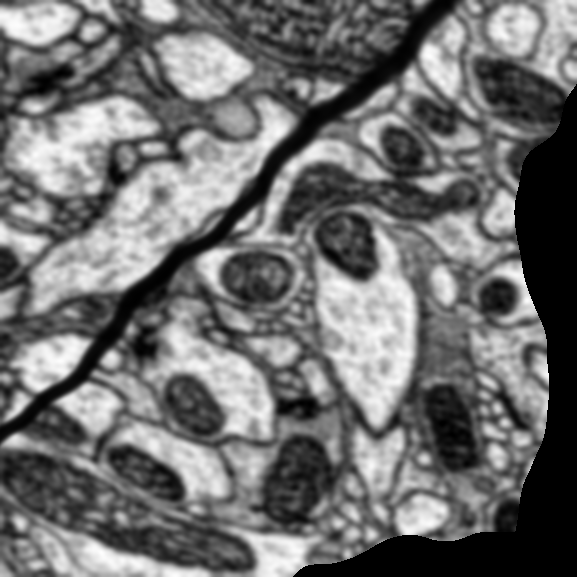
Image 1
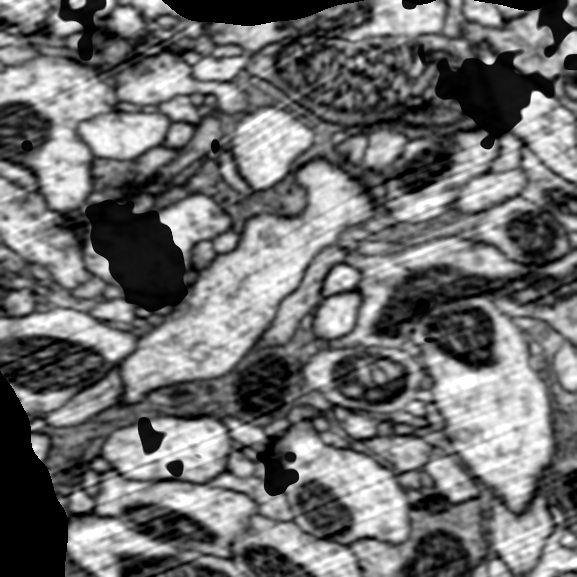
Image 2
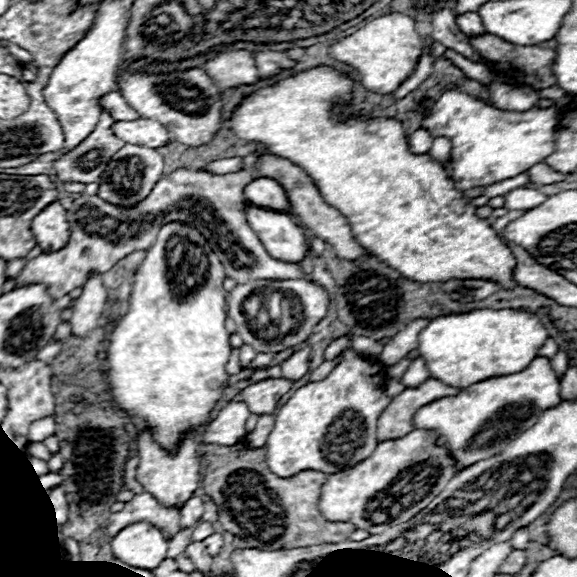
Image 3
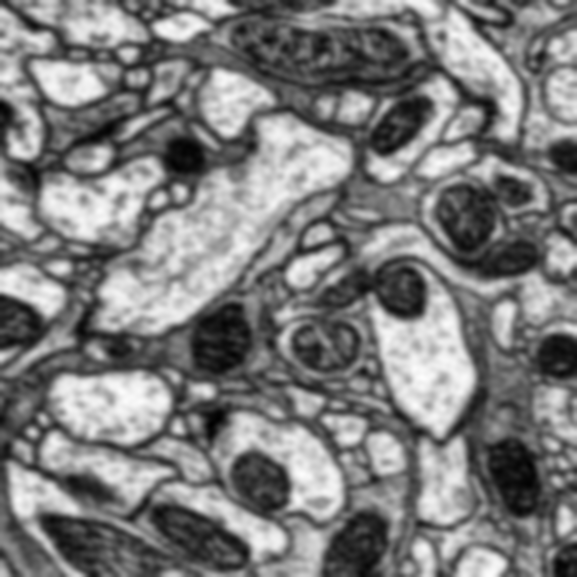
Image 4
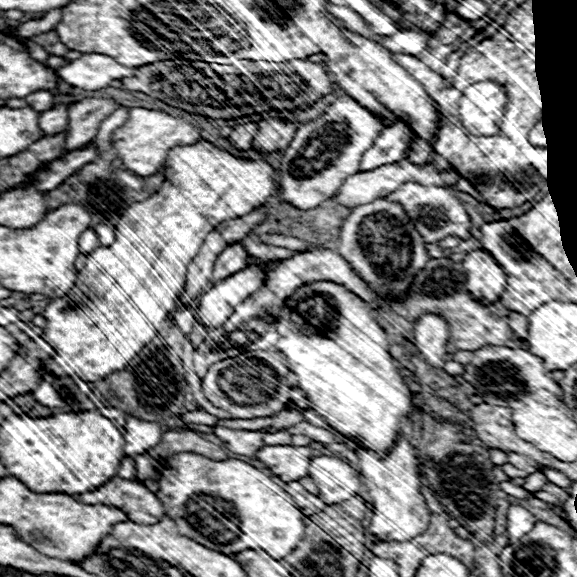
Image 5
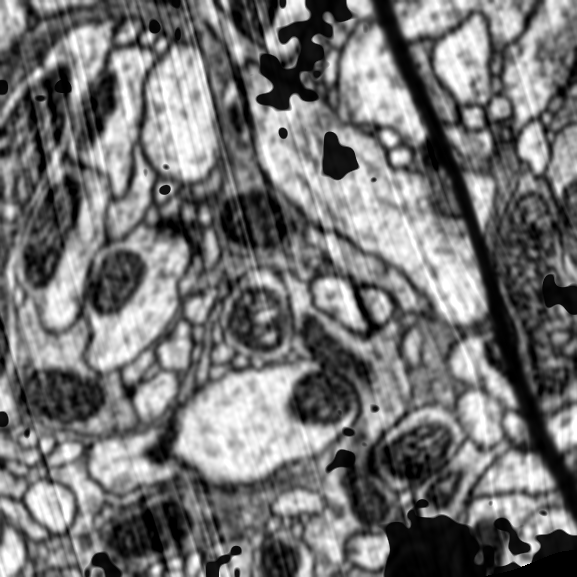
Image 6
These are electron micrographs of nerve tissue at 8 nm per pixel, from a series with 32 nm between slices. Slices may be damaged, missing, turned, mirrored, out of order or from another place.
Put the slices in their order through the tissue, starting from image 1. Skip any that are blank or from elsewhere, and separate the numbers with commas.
1, 2, 3, 6, 4, 5

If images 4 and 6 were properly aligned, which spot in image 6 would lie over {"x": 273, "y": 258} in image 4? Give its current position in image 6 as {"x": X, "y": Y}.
{"x": 348, "y": 261}

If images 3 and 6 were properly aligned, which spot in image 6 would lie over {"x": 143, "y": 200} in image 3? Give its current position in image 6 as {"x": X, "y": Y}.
{"x": 384, "y": 440}

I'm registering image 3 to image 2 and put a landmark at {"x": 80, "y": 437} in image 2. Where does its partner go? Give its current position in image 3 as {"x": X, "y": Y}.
{"x": 563, "y": 320}

